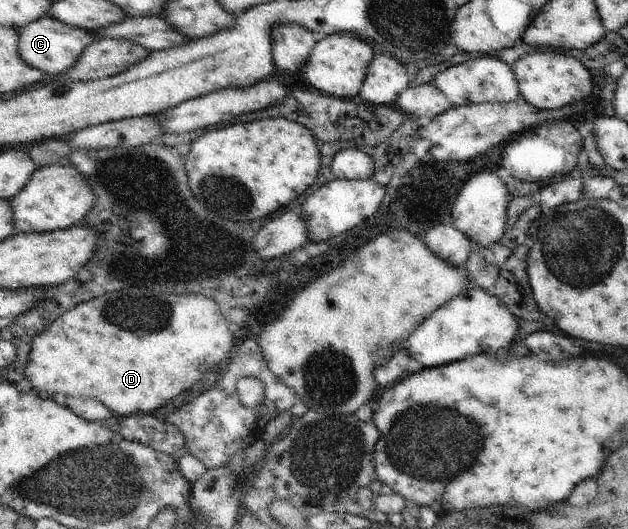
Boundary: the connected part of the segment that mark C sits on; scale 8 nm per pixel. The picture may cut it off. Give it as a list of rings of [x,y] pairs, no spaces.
[[[46,16],[19,30],[18,50],[31,67],[46,74],[60,75],[76,66],[84,50],[93,42],[94,35],[91,31]]]

